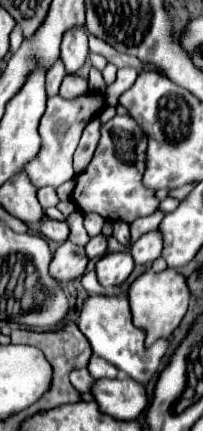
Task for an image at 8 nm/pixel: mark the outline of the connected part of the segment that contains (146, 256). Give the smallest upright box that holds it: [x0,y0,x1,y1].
[130,230,162,264]

